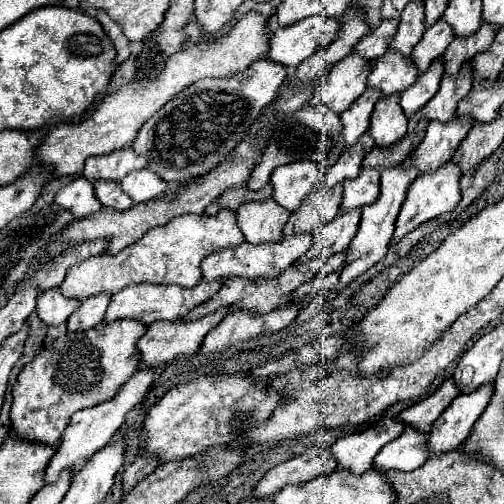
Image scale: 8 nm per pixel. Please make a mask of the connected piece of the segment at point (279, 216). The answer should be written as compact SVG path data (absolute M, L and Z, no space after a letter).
M252 201L244 203L236 211L238 227L242 229L248 243L276 243L284 237L282 229L288 221L290 213L286 209L280 209L276 201Z

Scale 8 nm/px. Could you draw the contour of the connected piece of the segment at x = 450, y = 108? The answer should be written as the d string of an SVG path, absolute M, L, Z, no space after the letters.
M464 65L464 69L456 73L456 77L442 77L440 89L432 97L432 101L428 101L416 115L410 117L410 129L414 129L420 119L428 121L436 119L442 123L450 121L456 115L458 101L466 97L470 89L472 89L472 69L468 69L468 65Z

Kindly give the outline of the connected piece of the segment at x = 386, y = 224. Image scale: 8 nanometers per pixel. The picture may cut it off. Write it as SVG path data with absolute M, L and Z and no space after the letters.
M396 165L392 169L382 169L382 179L380 179L380 197L372 203L372 205L364 205L362 209L362 221L360 221L360 229L356 233L356 237L350 243L350 255L348 261L334 273L330 275L316 275L310 279L310 295L316 295L320 291L328 291L328 293L338 293L344 285L348 285L350 281L354 281L360 273L364 273L366 269L370 269L372 265L376 265L380 259L384 259L394 227L396 227L396 217L400 213L400 207L404 203L406 191L410 187L410 183L418 177L416 169L404 169L404 165Z

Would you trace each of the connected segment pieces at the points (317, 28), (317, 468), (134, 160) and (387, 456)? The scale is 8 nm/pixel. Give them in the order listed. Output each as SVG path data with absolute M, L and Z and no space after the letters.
M314 15L294 25L278 27L270 39L270 51L266 57L294 69L304 59L308 59L318 47L328 45L336 37L340 21L340 17L336 19Z
M314 445L308 451L304 451L302 455L272 467L262 477L262 481L256 485L254 497L272 497L288 483L300 485L300 483L312 479L314 475L320 475L320 473L330 475L334 471L336 471L336 461L332 461L330 447Z
M124 147L104 157L86 159L82 175L88 181L122 181L130 171L142 169L144 165L148 165L148 157L138 155L132 147Z
M404 429L396 441L390 441L374 457L372 469L376 471L414 471L428 459L428 433L416 433L416 429Z

